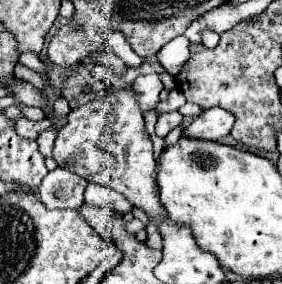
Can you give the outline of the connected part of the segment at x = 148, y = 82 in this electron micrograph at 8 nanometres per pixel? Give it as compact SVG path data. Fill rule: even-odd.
M143 74L133 82L133 90L139 92L139 100L141 100L141 110L147 112L149 108L157 106L159 102L159 94L163 90L163 84L159 80L157 74Z

